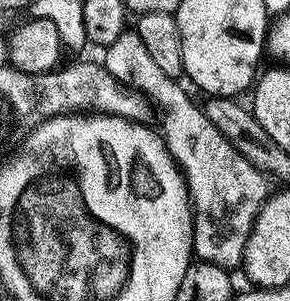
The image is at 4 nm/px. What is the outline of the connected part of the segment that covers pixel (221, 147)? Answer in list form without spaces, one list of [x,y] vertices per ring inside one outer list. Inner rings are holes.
[[[125,31],[103,50],[102,64],[114,79],[141,90],[162,107],[162,136],[180,166],[192,198],[192,251],[199,260],[209,261],[229,271],[239,270],[244,259],[246,239],[261,205],[270,196],[269,178],[253,167],[206,119],[203,108],[188,98],[177,78],[163,73],[134,31]]]

